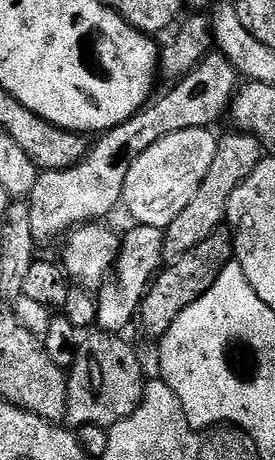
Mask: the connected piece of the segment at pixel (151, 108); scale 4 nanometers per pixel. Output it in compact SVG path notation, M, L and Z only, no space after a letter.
M209 53L189 75L175 80L169 87L172 88L161 99L153 98L136 115L103 132L97 138L100 140L87 148L80 162L61 171L37 174L32 193L26 199L30 229L37 244L42 245L47 239L56 239L59 235L60 238L67 236L69 231L85 223L107 220L104 218L116 206L121 206L126 173L137 157L162 137L170 137L170 133L211 128L212 123L224 119L238 90L238 76L226 56Z

